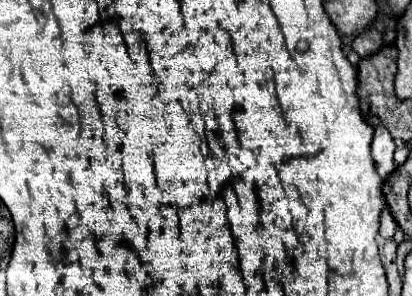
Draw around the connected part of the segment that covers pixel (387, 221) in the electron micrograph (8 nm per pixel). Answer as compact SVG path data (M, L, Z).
M384 210L384 212L382 212L382 218L380 218L380 236L382 236L384 240L392 240L394 230L396 230L394 218L390 216L388 210Z

